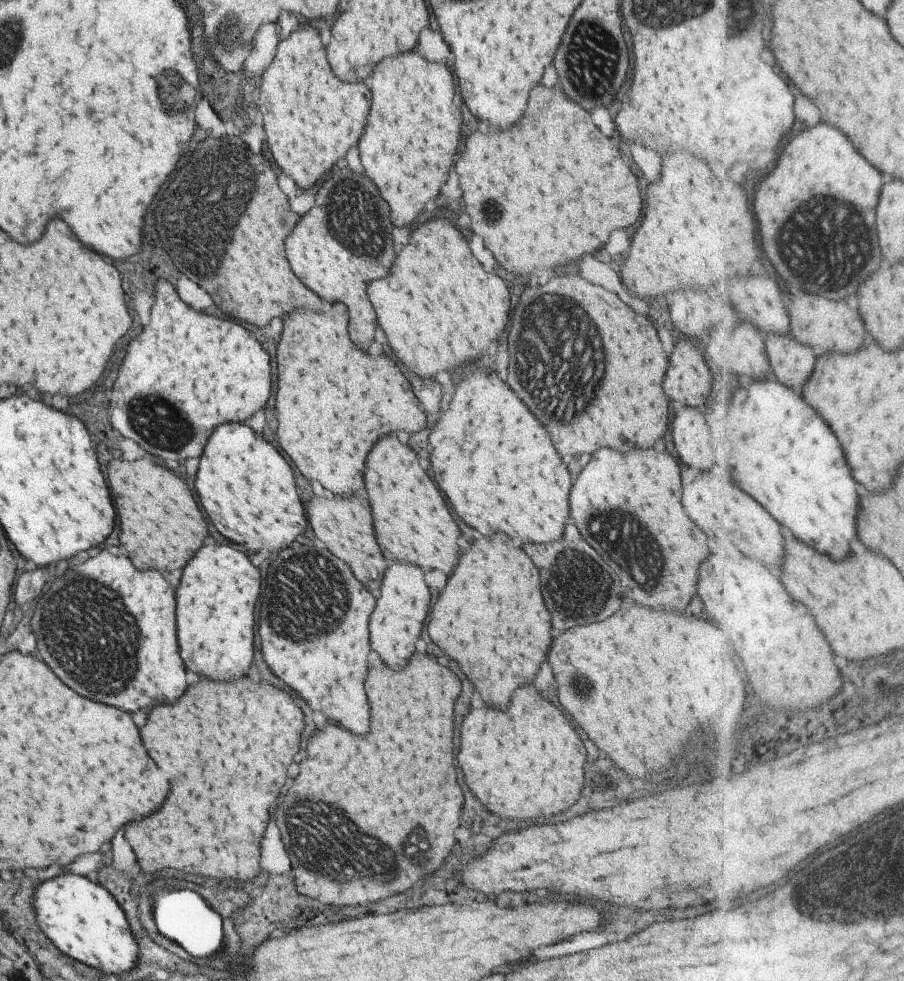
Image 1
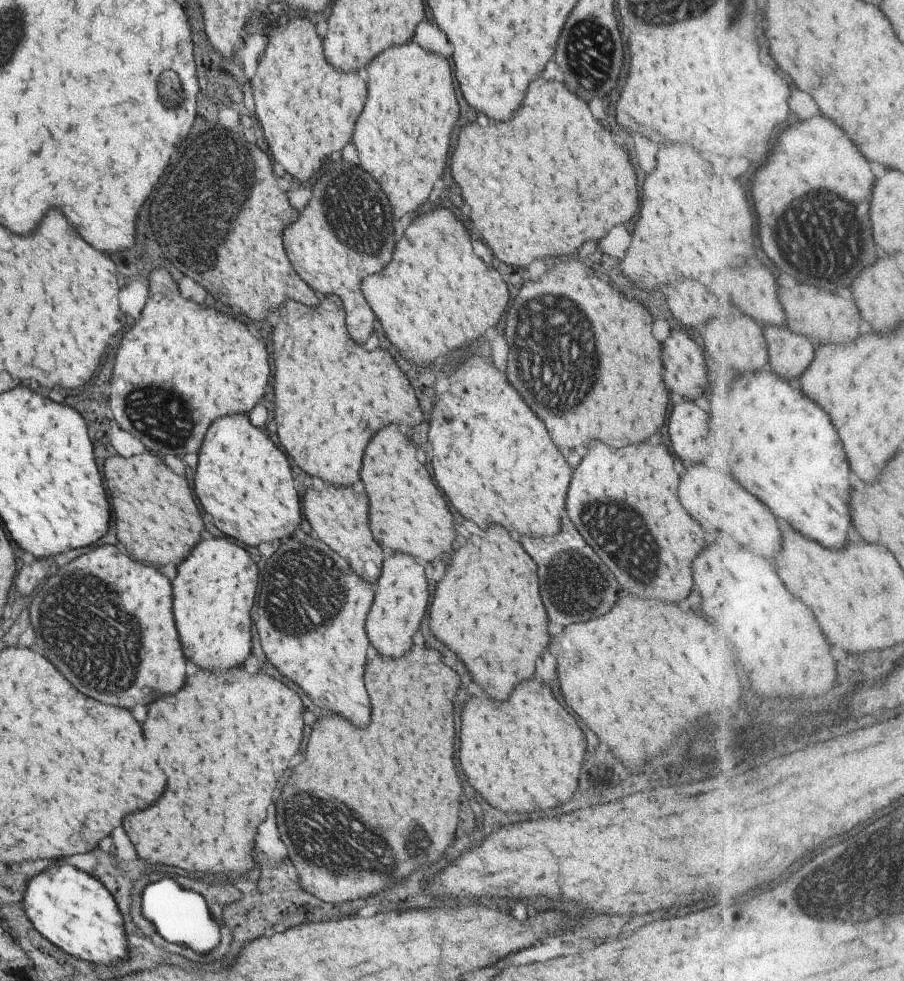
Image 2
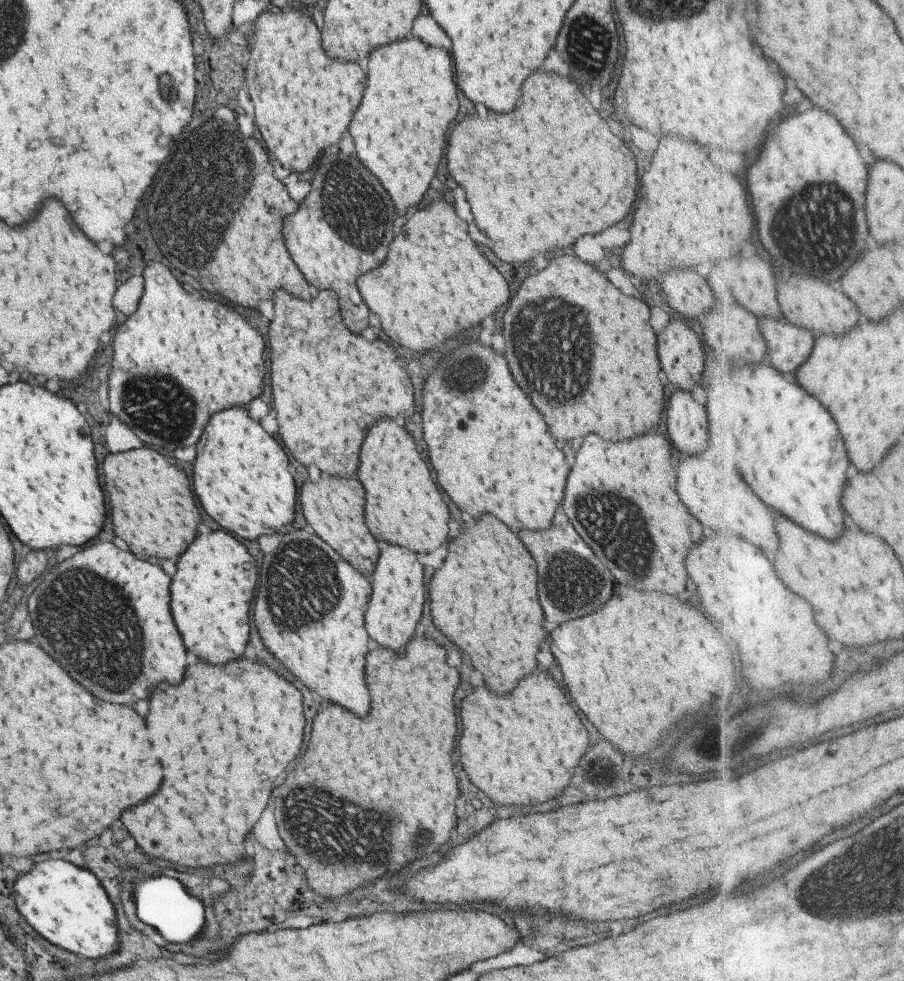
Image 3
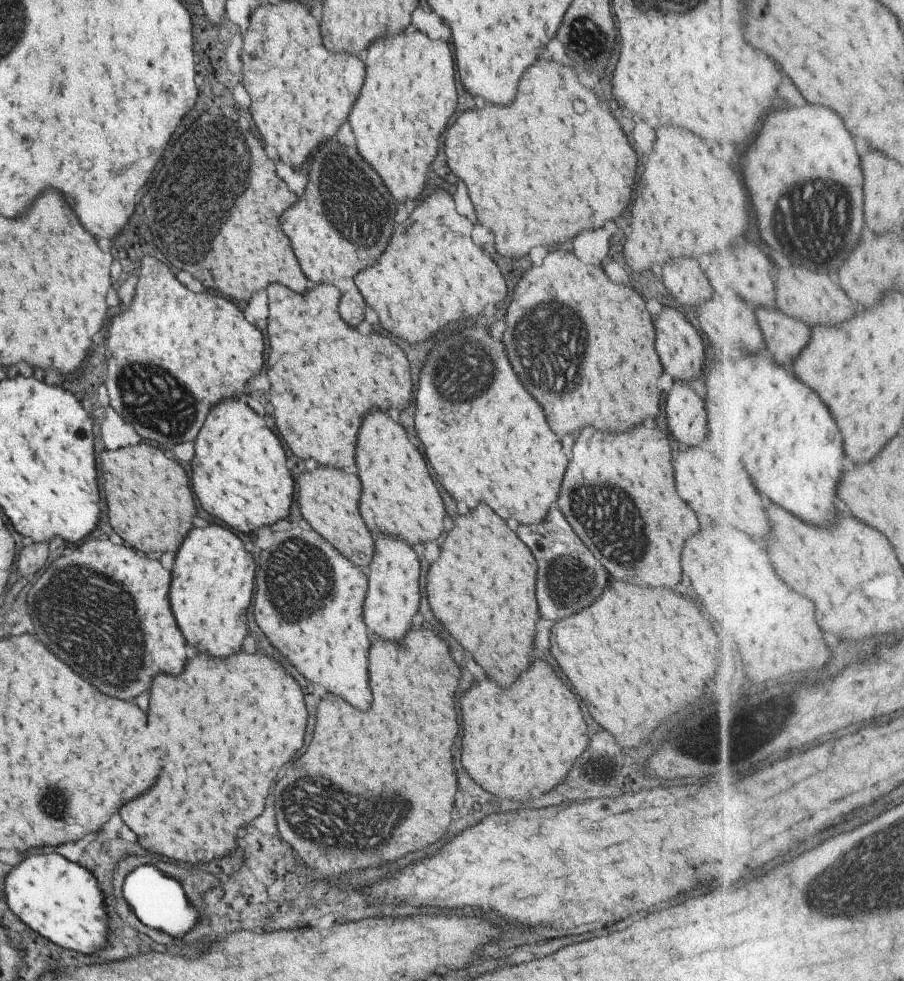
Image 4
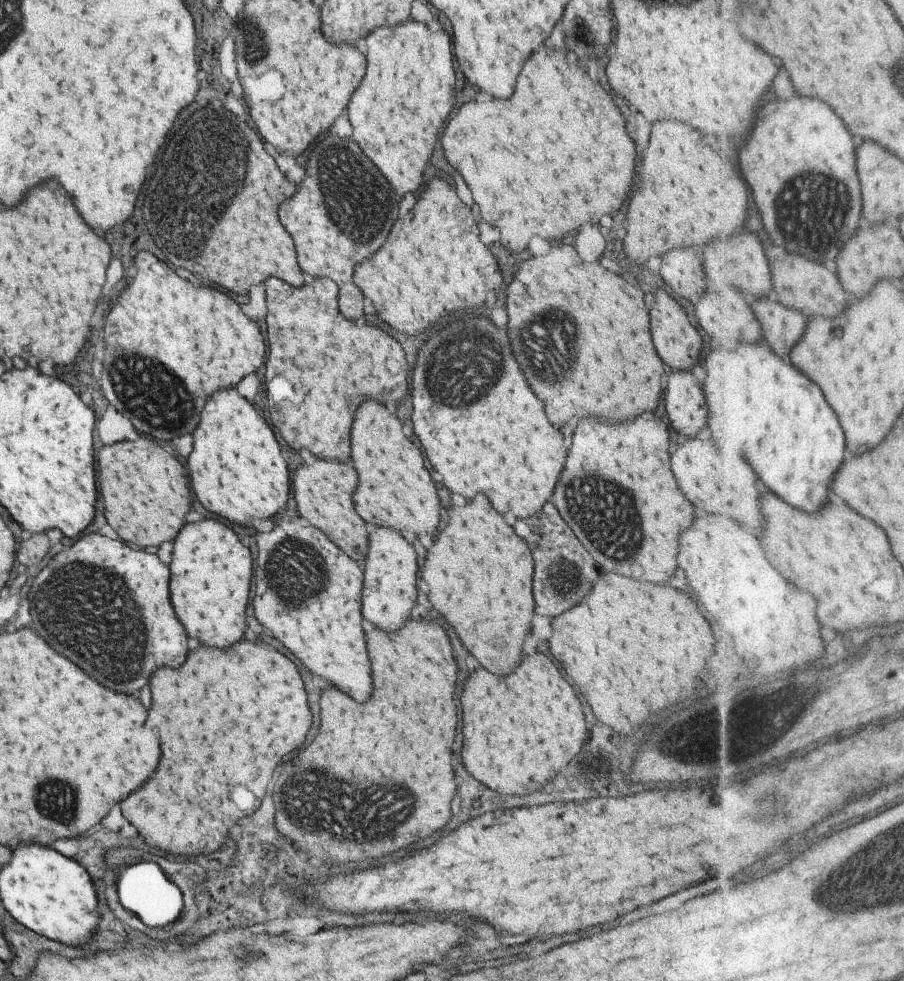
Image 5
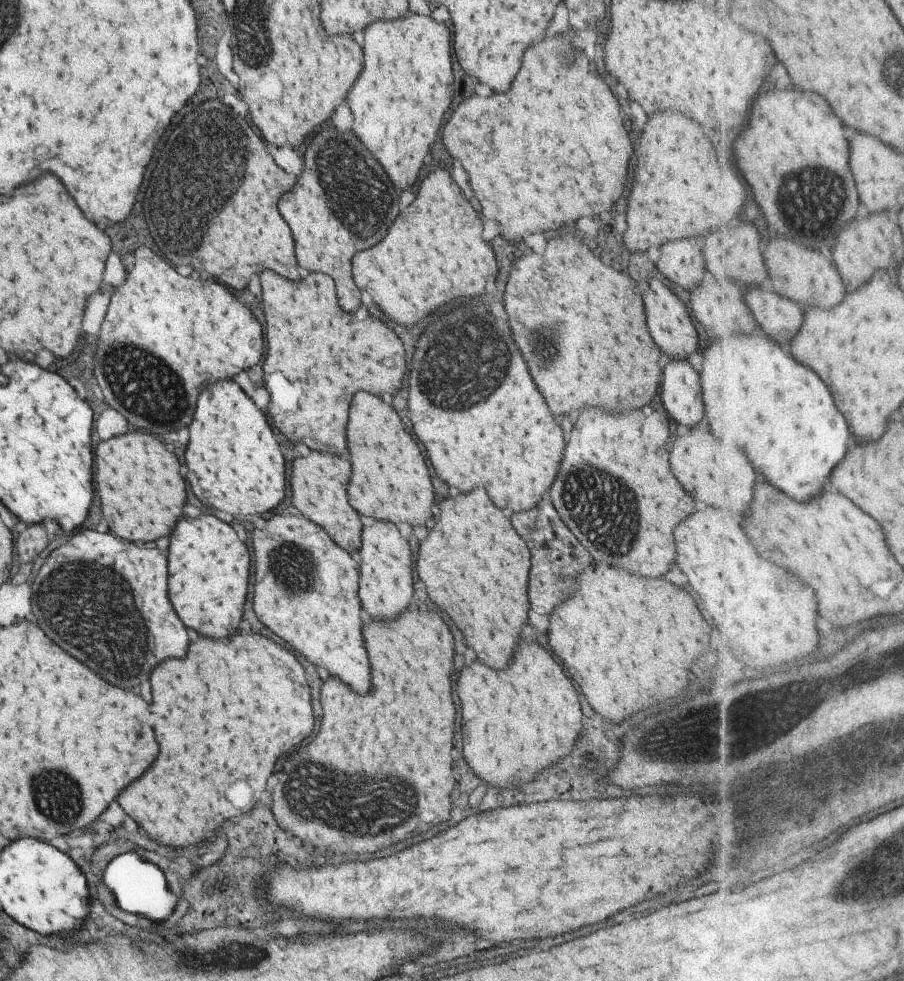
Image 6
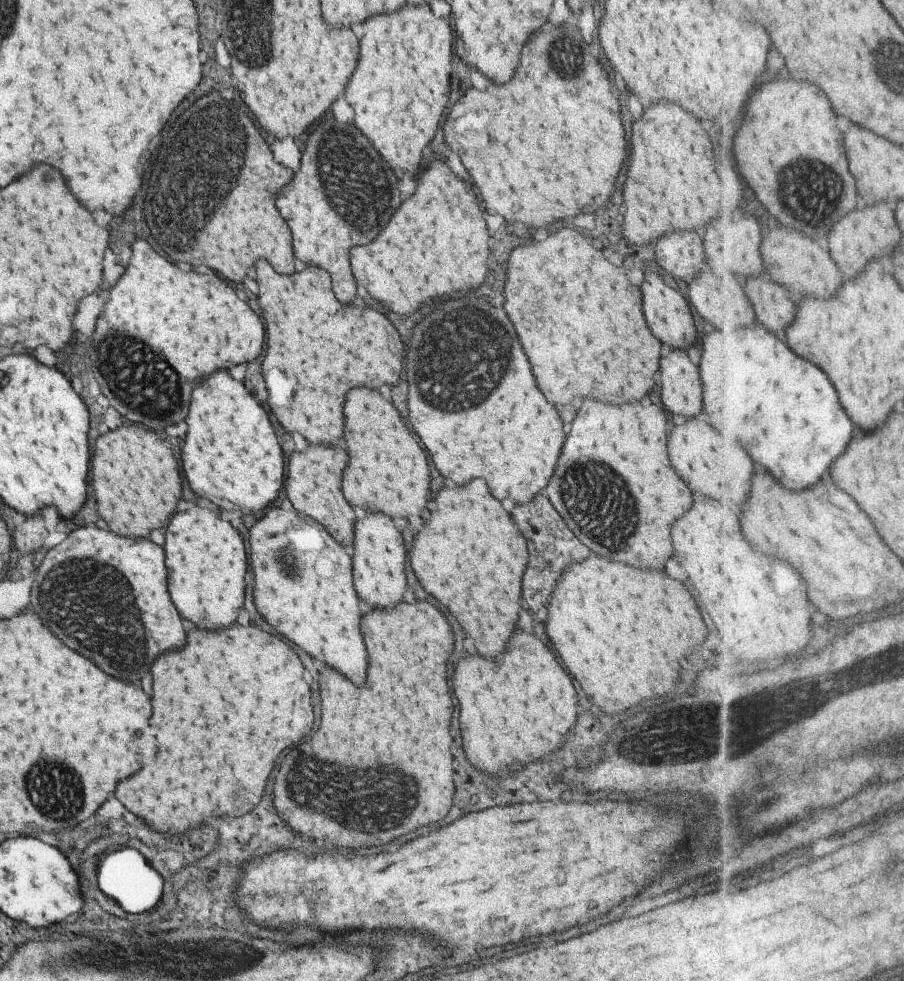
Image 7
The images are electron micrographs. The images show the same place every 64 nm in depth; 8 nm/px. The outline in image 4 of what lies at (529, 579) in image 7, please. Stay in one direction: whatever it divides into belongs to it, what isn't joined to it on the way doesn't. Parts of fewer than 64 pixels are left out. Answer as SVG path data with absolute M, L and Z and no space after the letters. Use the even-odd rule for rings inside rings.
M555 502L549 506L547 516L539 524L529 524L515 530L519 540L531 550L537 562L537 578L535 578L535 598L537 598L537 610L541 618L547 620L559 620L563 616L569 616L577 612L579 608L587 608L591 600L595 600L597 592L605 586L605 570L601 564L589 554L589 550L583 546L583 542L573 534L569 524L563 520L561 512L557 510Z

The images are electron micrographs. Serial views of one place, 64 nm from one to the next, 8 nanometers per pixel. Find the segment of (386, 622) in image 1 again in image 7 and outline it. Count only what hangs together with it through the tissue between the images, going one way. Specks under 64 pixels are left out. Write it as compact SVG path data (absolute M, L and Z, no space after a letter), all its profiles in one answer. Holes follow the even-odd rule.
M363 512L353 526L353 546L350 550L351 570L353 570L353 588L359 598L367 600L377 608L387 608L401 600L405 591L405 548L399 530L393 526L391 518L379 512Z

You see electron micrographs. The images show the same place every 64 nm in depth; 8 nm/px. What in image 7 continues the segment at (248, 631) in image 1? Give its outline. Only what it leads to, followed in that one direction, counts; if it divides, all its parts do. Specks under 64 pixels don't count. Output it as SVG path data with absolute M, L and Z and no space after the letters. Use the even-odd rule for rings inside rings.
M198 505L183 512L175 512L165 526L163 552L165 552L165 568L167 568L166 587L171 602L183 618L209 630L223 628L235 622L245 588L245 550L239 534L233 530L229 522L221 520L217 512Z

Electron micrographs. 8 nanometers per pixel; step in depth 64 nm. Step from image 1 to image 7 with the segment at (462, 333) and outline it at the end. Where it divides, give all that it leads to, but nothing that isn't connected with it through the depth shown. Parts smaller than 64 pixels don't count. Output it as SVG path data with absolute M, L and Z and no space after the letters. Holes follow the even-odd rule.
M431 160L419 172L415 192L401 202L385 228L369 244L349 250L355 280L379 304L401 316L407 316L433 296L477 288L485 278L483 270L489 260L489 238L481 214L473 190L447 164Z

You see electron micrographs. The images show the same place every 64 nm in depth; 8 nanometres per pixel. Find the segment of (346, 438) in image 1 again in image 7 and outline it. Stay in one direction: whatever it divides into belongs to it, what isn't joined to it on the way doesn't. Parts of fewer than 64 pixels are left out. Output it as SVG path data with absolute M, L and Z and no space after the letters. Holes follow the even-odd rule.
M257 260L253 268L259 288L257 304L265 322L265 354L261 370L267 388L267 406L285 430L299 432L313 444L335 444L343 430L341 408L345 392L353 386L377 388L381 384L395 384L395 364L397 374L403 364L403 346L399 336L383 314L371 308L351 312L351 306L339 304L329 288L327 272L316 266L305 266L303 272L295 272L291 276L277 274L265 260Z

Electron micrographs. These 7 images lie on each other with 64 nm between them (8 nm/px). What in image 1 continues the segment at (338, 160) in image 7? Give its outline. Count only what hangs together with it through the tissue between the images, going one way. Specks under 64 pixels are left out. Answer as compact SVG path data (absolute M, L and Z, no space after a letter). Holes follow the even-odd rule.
M337 164L331 168L331 176L327 176L317 194L313 208L304 216L301 216L295 228L287 234L283 240L285 254L289 268L301 284L305 284L309 290L317 292L326 302L341 303L349 312L349 340L365 350L373 340L375 330L375 314L371 310L367 298L367 284L383 274L387 274L387 268L393 262L393 242L391 242L391 222L389 222L389 210L383 198L379 196L373 182L365 176L353 176L349 168L339 168Z

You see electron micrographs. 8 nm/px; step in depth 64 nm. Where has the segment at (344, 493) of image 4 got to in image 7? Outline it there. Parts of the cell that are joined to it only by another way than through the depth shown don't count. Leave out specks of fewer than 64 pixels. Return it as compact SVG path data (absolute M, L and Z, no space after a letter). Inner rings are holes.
M307 444L303 452L293 452L287 460L287 478L283 484L286 498L295 510L311 516L315 522L323 524L327 532L337 544L343 544L349 551L353 546L353 526L355 526L355 514L351 512L349 504L341 496L339 484L341 484L341 472L345 468L347 456L341 448L331 448L331 446L315 446Z

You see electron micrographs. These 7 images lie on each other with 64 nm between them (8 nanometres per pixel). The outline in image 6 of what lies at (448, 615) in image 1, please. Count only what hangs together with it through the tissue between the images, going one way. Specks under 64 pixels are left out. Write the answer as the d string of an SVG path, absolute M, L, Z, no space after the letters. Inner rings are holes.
M483 486L441 500L437 518L427 534L427 544L421 546L419 542L417 548L415 570L419 580L425 584L431 602L445 614L451 614L449 618L455 626L467 632L465 642L473 648L477 658L487 666L503 668L527 612L527 546L503 512L493 506Z

